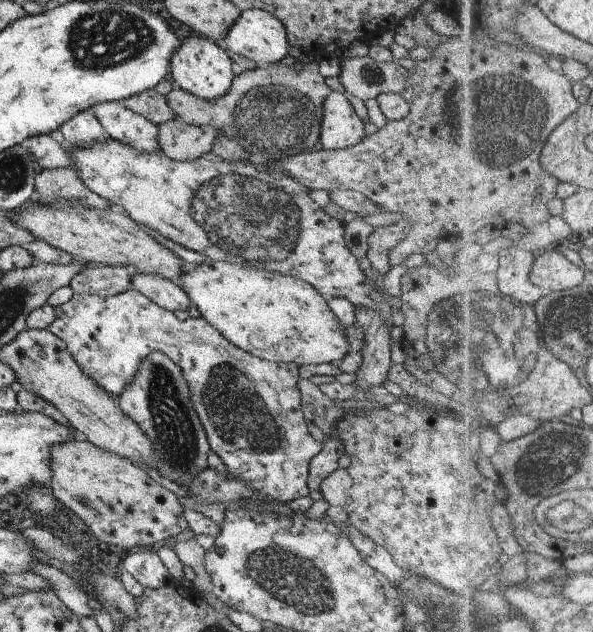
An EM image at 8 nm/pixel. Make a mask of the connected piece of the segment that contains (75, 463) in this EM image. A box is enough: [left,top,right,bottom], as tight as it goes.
[49,438,186,550]

